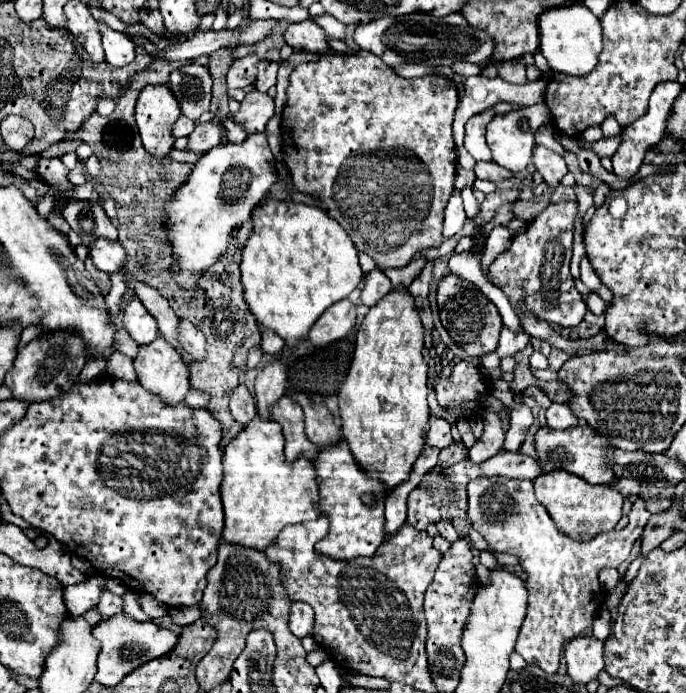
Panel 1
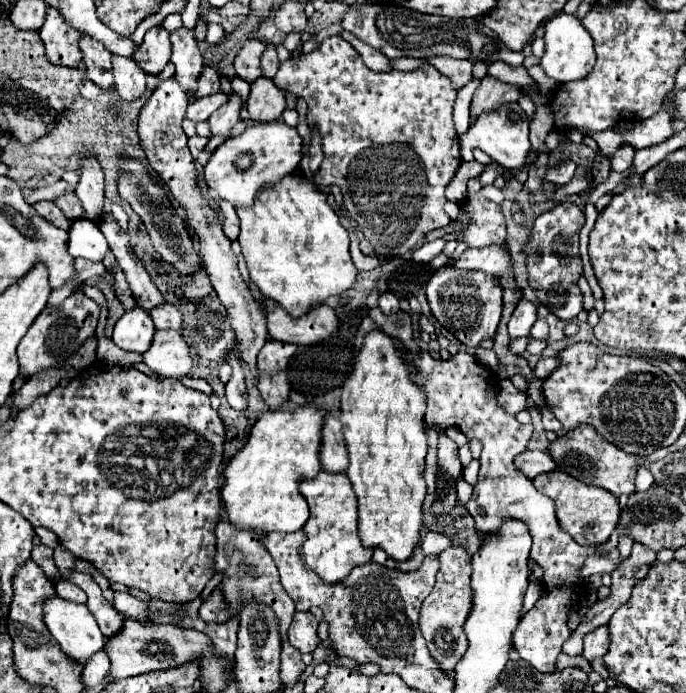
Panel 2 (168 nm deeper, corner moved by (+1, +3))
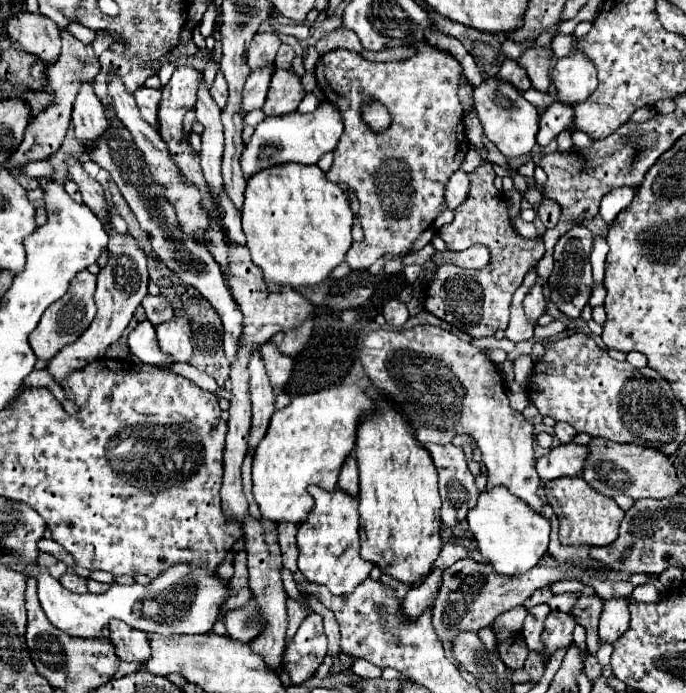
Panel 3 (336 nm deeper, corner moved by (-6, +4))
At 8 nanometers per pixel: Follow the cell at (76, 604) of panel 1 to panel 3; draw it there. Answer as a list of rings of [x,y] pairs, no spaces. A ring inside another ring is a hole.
[[[65,573],[61,575],[61,585],[73,593],[87,593],[87,579],[85,577],[79,577],[75,573]]]

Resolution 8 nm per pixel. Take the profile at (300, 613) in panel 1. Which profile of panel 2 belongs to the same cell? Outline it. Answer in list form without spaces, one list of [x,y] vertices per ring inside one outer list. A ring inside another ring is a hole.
[[[296,612],[288,630],[290,644],[300,652],[314,652],[318,644],[316,628],[318,628],[318,622],[310,612]]]

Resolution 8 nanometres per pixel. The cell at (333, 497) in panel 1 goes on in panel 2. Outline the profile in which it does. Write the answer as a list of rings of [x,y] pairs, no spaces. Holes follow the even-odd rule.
[[[320,470],[316,478],[300,482],[300,492],[310,506],[310,518],[304,526],[308,540],[302,544],[302,556],[310,570],[318,572],[328,584],[344,580],[358,564],[366,564],[372,558],[372,550],[366,548],[358,536],[358,502],[350,480],[344,472],[332,474]]]

